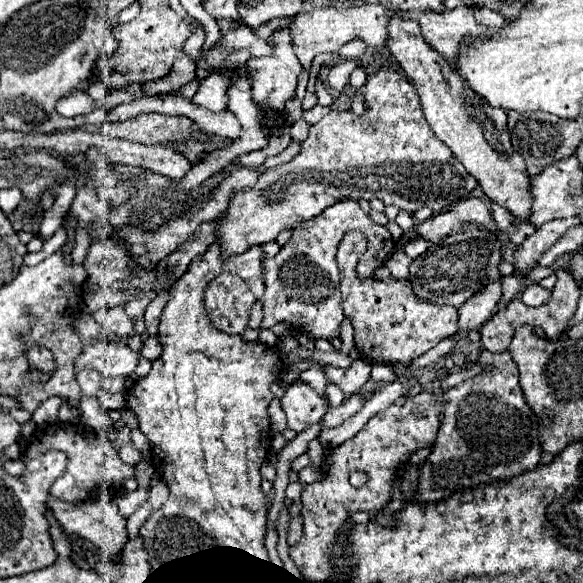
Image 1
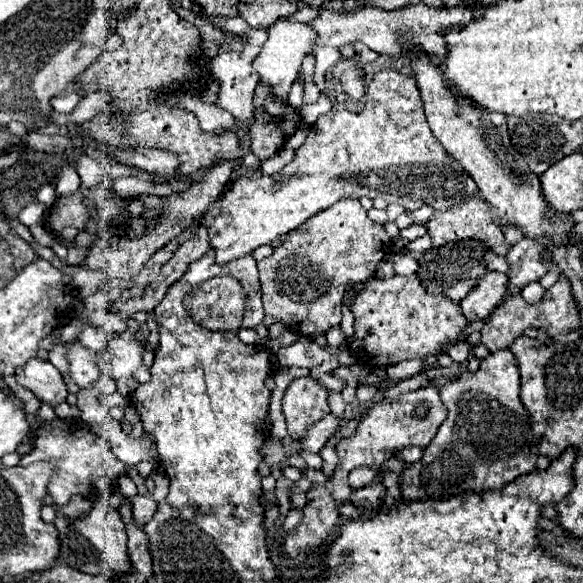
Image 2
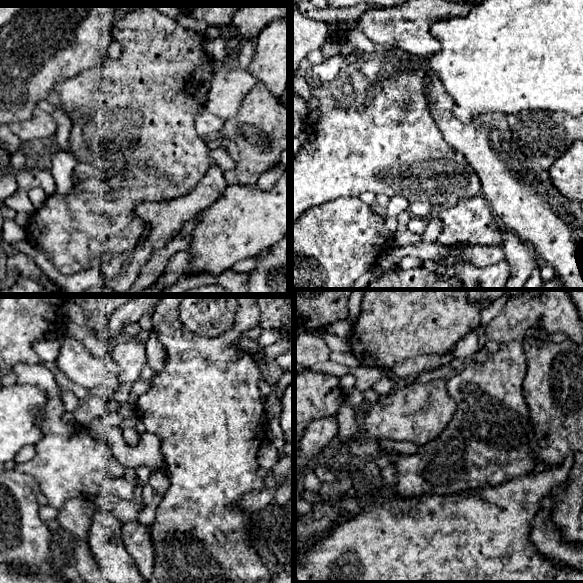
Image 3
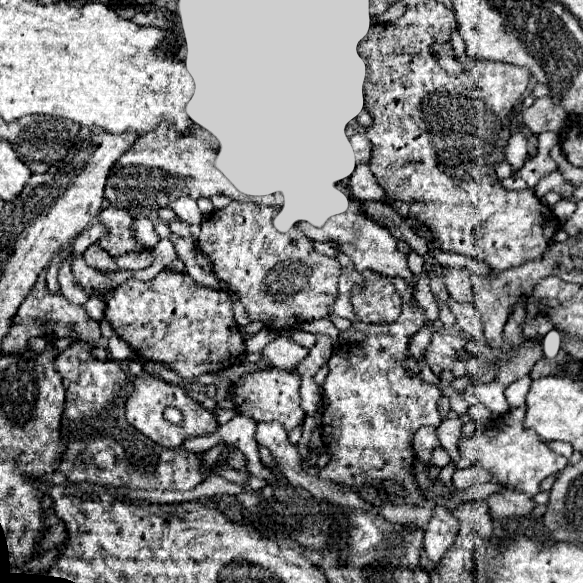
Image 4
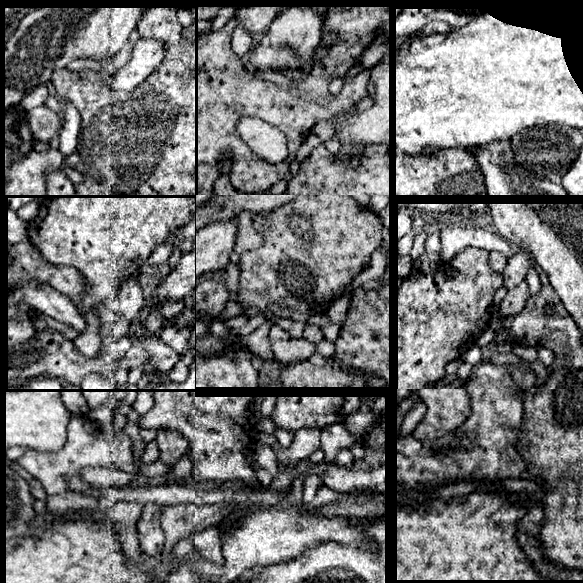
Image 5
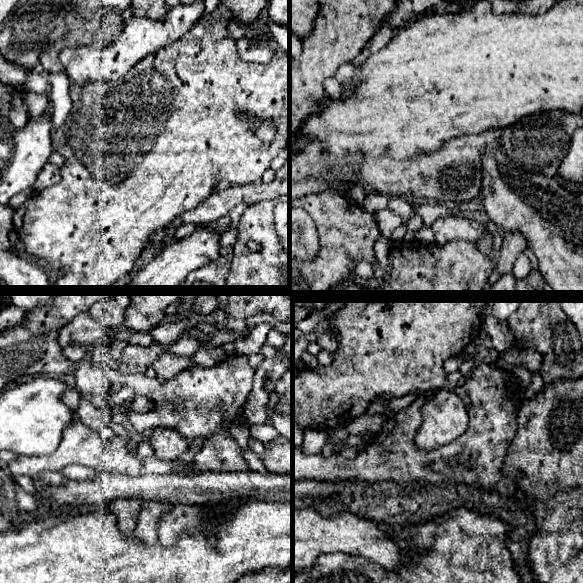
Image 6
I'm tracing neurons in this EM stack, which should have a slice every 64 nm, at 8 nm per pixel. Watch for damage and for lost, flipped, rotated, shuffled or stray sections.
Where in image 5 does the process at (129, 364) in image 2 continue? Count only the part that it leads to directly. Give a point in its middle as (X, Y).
(162, 358)

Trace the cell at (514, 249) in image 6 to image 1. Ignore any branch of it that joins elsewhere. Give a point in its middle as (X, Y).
(474, 315)

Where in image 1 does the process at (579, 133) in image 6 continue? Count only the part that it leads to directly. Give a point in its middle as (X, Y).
(557, 193)

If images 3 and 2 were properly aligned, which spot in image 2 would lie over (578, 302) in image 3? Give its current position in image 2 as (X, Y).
(573, 305)

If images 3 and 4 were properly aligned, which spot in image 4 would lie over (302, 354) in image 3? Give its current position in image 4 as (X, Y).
(285, 357)

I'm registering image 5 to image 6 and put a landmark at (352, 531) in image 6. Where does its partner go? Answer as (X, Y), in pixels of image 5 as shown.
(345, 528)

